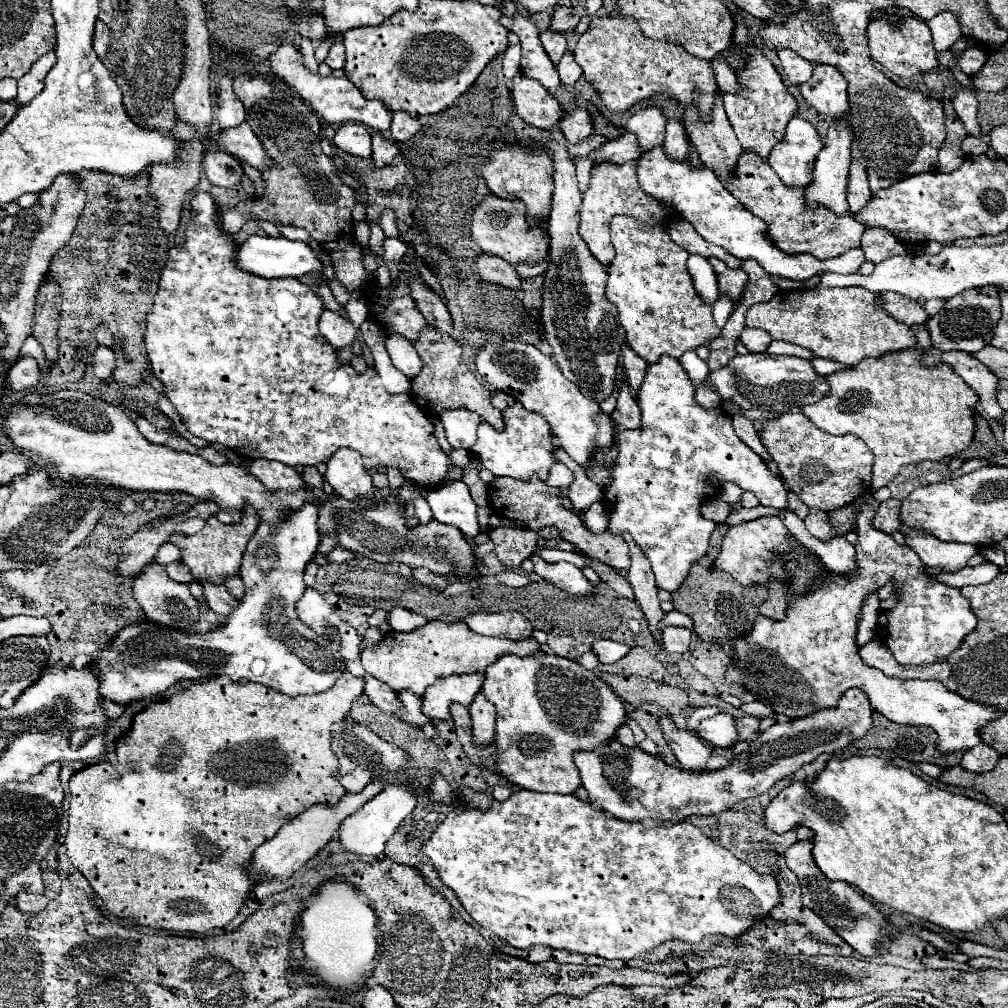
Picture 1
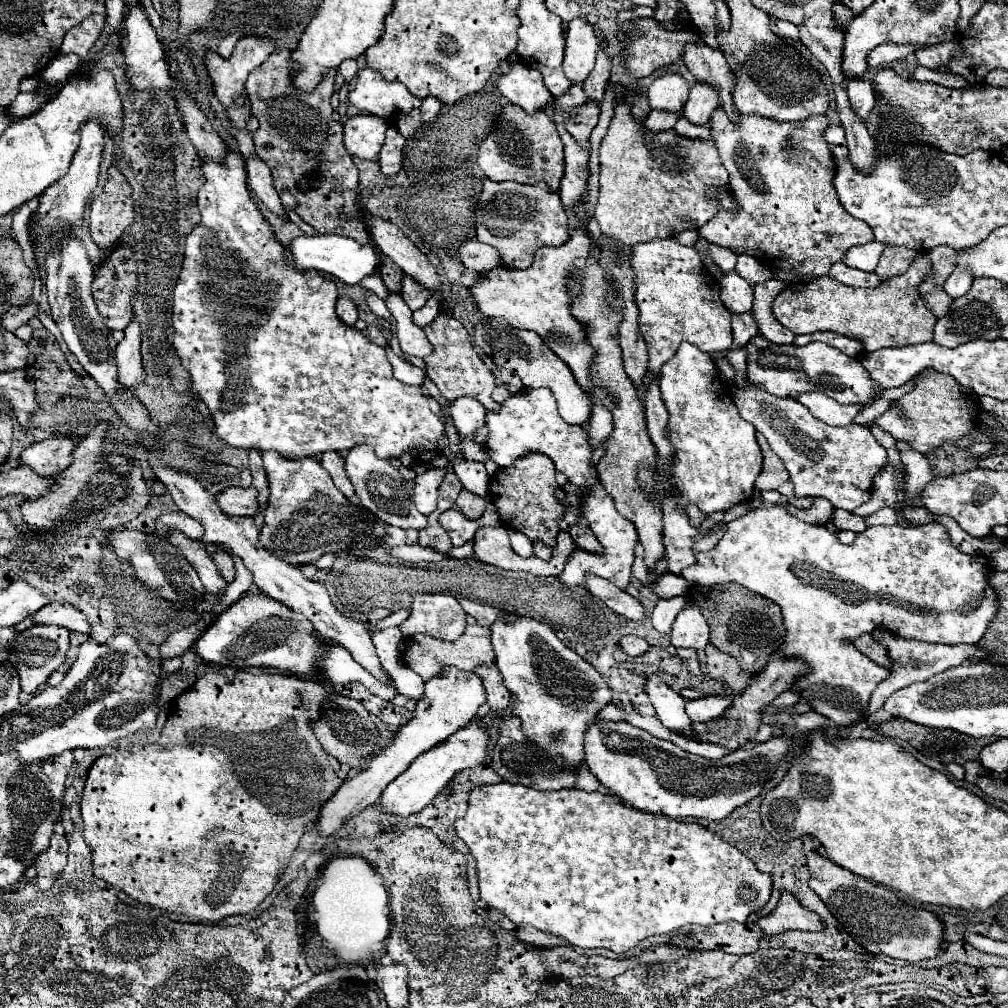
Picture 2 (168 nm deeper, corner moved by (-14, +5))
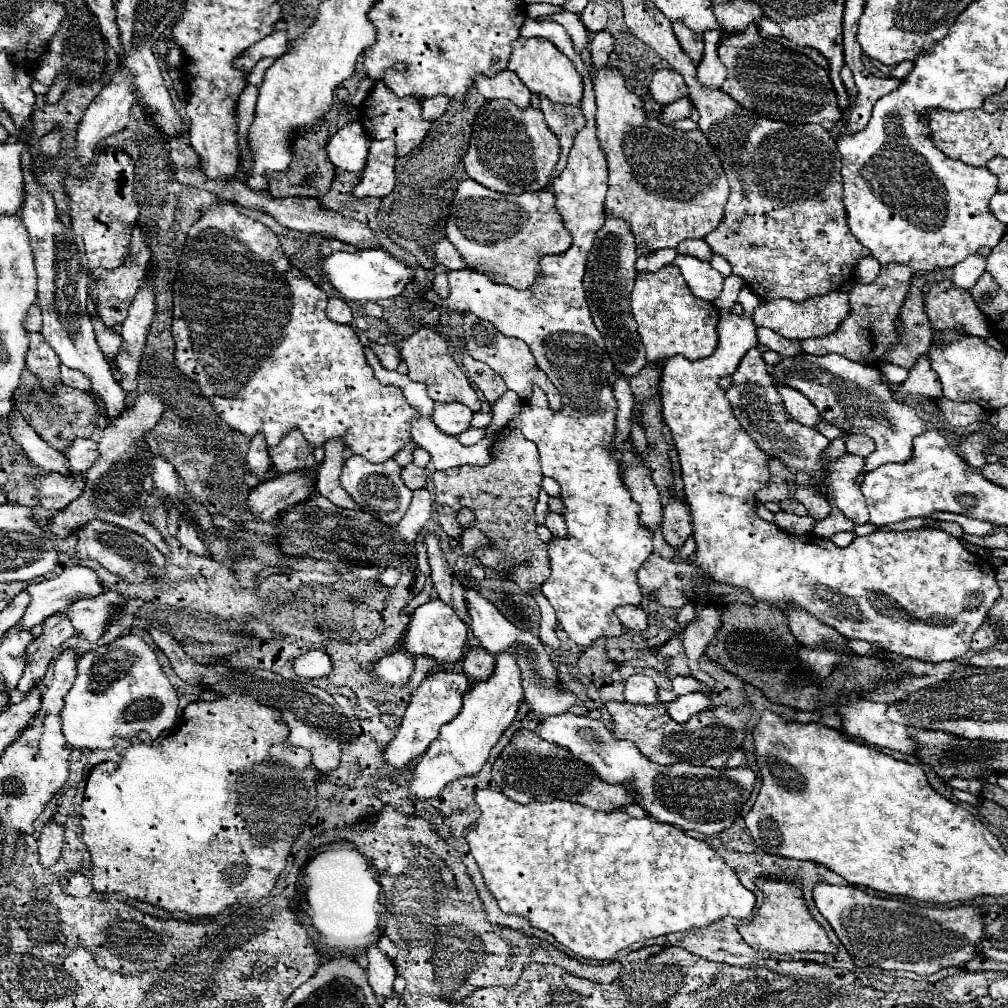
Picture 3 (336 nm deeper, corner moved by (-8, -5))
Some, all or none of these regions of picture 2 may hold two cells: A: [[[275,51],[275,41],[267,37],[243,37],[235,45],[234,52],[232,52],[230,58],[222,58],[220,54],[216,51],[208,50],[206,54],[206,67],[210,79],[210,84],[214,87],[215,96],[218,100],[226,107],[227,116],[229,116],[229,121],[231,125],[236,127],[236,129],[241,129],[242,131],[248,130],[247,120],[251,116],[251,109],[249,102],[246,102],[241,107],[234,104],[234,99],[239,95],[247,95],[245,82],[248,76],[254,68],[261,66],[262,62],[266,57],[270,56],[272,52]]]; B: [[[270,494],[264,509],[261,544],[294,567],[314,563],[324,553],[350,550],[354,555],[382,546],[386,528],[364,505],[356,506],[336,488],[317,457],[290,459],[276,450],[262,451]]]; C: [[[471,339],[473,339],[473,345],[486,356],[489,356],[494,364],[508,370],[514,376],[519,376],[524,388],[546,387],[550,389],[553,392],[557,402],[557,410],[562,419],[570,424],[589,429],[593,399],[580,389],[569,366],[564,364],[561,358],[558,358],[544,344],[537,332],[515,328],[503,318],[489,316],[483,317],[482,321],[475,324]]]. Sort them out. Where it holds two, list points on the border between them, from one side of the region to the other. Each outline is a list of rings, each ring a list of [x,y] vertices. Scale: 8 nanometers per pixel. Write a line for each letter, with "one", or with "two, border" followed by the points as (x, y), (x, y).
A: one
B: one
C: one

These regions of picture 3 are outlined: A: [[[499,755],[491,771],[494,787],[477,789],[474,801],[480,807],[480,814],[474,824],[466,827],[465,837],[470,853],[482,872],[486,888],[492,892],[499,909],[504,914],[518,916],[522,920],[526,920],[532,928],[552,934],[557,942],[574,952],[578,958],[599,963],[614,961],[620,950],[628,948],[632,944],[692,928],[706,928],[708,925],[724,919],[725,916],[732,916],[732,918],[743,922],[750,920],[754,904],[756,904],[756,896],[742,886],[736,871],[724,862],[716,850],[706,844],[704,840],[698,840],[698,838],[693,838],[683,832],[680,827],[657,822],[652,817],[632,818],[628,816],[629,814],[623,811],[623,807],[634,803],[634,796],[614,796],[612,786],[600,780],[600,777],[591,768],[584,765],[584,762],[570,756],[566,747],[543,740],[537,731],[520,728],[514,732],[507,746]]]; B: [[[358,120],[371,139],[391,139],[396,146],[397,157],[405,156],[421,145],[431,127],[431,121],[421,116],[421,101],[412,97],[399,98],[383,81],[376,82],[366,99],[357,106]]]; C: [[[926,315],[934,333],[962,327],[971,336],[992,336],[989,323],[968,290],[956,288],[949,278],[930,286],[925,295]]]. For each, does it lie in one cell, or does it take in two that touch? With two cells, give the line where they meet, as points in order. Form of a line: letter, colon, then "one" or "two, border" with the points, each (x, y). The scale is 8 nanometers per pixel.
A: two, border (493, 787), (518, 802), (545, 802), (557, 798), (583, 803), (597, 809), (622, 809)
B: one
C: one

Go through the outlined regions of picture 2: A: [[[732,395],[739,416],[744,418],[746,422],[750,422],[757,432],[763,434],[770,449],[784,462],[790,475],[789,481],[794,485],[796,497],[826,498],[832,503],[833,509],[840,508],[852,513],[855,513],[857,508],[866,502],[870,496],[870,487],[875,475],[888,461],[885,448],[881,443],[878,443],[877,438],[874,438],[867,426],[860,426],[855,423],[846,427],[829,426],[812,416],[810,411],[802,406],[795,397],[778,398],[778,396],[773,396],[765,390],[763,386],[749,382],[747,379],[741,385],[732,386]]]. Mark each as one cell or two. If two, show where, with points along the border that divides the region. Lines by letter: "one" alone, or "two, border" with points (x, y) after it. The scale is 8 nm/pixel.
A: one

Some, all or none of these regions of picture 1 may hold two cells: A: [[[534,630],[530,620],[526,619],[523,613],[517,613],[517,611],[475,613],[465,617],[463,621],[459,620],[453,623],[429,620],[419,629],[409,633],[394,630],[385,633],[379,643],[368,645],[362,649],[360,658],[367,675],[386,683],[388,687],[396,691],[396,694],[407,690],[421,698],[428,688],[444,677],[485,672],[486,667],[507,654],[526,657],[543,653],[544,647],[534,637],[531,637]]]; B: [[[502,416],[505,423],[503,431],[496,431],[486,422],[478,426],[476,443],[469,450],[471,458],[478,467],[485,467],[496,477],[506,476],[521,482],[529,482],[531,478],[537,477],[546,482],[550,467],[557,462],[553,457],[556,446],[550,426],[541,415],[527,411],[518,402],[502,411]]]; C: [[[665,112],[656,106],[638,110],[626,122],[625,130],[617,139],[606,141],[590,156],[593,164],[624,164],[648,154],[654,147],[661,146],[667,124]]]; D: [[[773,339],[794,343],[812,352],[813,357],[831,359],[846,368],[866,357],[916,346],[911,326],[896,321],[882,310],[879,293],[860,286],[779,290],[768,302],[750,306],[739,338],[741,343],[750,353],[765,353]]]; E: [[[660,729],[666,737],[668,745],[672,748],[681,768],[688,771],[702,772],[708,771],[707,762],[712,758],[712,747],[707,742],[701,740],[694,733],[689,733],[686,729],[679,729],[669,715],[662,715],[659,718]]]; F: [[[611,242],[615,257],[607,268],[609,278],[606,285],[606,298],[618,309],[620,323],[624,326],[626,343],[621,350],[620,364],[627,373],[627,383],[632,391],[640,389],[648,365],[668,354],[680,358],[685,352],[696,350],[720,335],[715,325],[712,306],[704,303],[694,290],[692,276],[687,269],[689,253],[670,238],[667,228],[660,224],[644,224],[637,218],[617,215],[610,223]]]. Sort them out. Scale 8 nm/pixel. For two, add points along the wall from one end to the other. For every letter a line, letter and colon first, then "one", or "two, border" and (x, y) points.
A: two, border (463, 621), (475, 632), (487, 636), (497, 636), (513, 640), (530, 636)
B: one
C: two, border (624, 131), (629, 131), (635, 136), (636, 145), (641, 153)
D: two, border (745, 328), (764, 330), (772, 339)
E: one
F: two, border (625, 343), (637, 353), (649, 363)

